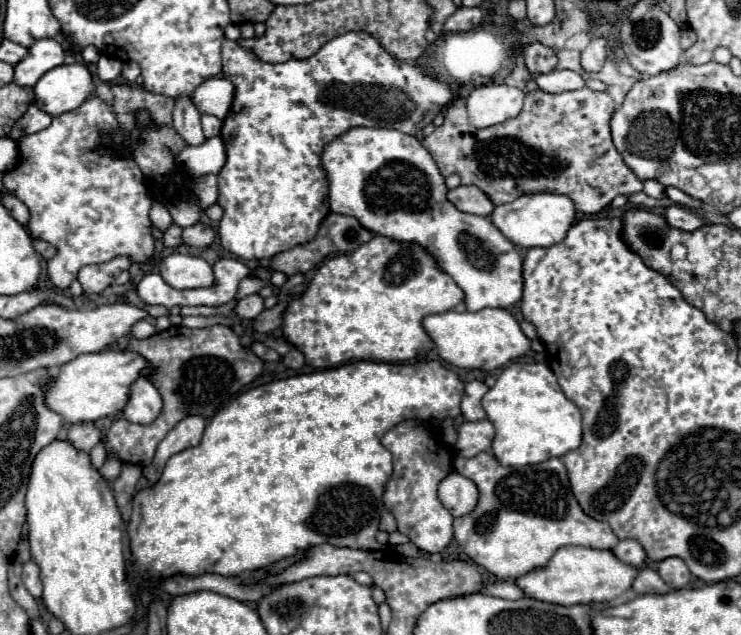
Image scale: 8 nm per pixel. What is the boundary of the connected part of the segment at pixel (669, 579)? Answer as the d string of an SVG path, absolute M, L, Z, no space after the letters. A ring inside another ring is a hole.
M667 558L667 560L659 562L657 572L673 590L685 588L691 580L691 572L681 558Z

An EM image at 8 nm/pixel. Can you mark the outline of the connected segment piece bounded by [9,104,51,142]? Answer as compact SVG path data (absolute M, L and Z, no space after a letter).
M31 104L29 110L27 110L27 114L21 116L21 118L15 122L15 126L13 126L9 138L15 140L15 142L19 142L19 140L21 140L23 136L27 136L29 132L45 130L49 124L51 124L51 116L49 116L49 114L43 114L35 104Z

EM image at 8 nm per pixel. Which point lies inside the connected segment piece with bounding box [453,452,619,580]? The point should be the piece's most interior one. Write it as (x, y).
(524, 514)

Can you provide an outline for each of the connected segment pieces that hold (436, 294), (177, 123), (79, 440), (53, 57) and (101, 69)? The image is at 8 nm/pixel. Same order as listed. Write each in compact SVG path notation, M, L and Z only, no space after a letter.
M373 236L349 256L335 256L327 260L313 276L305 298L293 298L283 312L283 338L291 342L313 368L329 368L351 360L381 360L405 362L433 348L431 338L421 326L427 314L453 310L463 300L463 292L447 274L443 274L431 254L421 246L409 242L387 242L387 238Z
M179 98L175 102L175 110L173 110L173 128L177 130L177 134L191 146L199 146L203 144L207 138L203 136L201 130L201 122L199 122L201 114L195 110L195 106L191 106L189 98Z
M79 424L67 431L67 440L81 452L91 452L91 448L101 440L101 432L95 428L95 424Z
M43 38L29 48L27 56L21 62L17 62L13 66L13 70L15 70L13 82L19 86L35 86L37 80L47 70L61 66L63 58L65 58L65 52L63 52L61 44L53 38Z
M101 56L99 62L97 62L97 76L107 82L107 84L113 84L119 76L121 76L121 60L117 58L111 58L111 56Z

